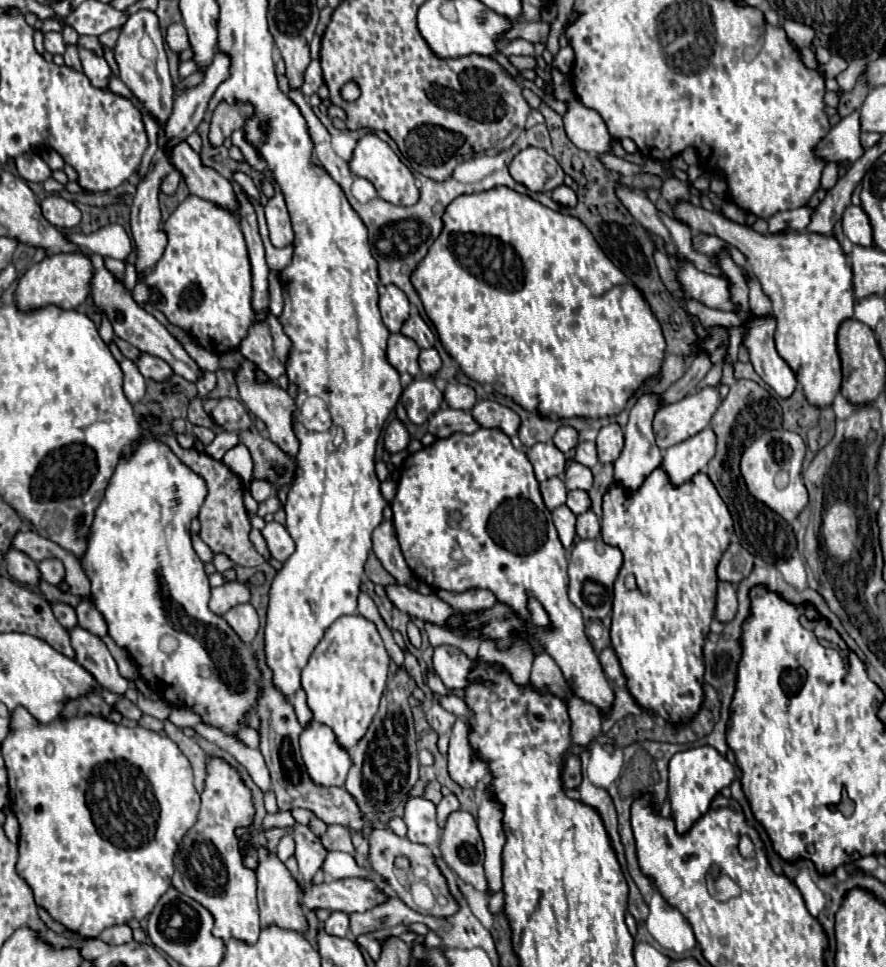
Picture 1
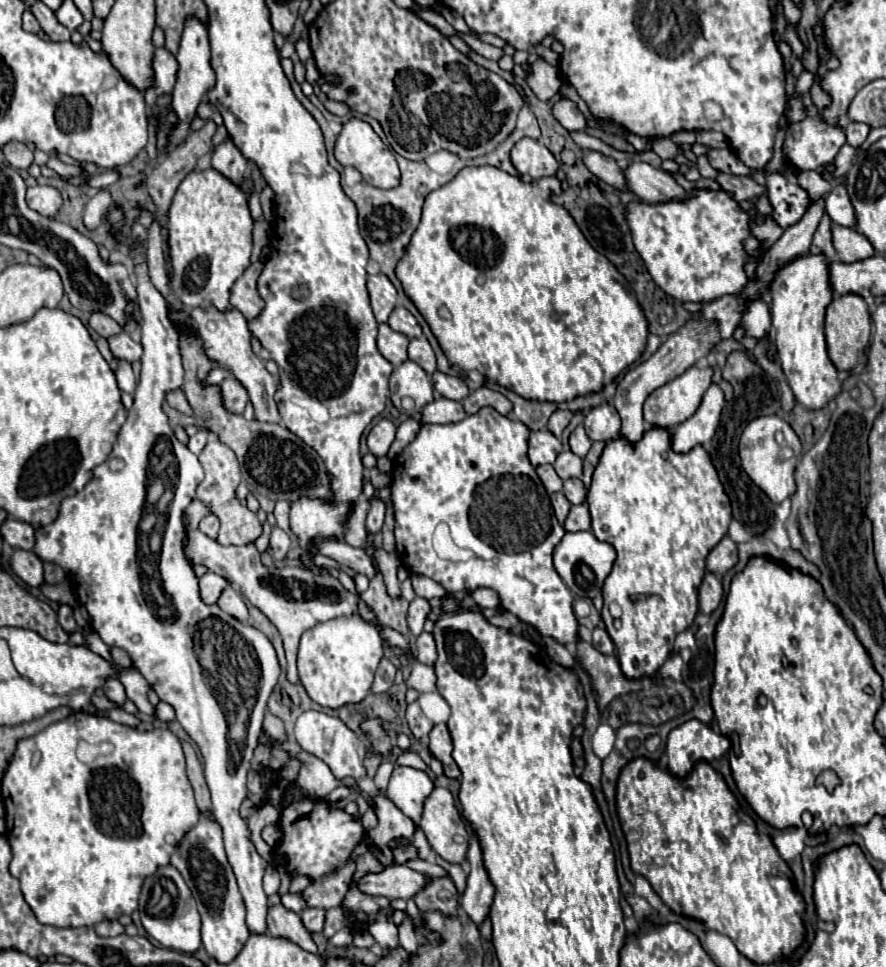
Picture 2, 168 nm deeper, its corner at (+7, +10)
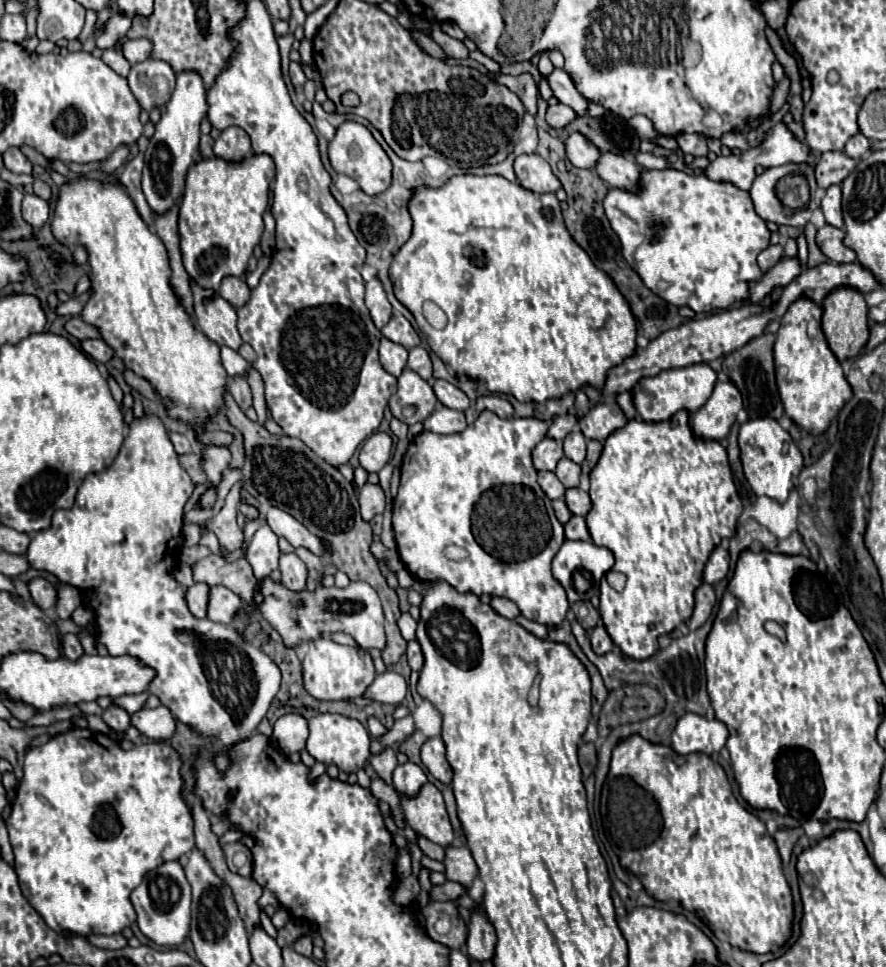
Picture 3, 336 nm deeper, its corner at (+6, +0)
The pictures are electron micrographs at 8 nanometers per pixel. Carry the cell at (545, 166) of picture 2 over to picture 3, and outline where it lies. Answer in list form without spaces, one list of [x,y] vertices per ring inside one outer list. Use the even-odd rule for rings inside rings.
[[[537,153],[519,155],[515,159],[515,175],[521,187],[535,193],[555,193],[561,187],[549,163]]]

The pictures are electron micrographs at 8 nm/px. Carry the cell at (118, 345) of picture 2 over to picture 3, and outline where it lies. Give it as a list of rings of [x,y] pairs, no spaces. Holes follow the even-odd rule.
[[[87,339],[83,341],[81,347],[85,353],[89,353],[95,361],[101,361],[101,363],[109,363],[115,357],[113,347],[109,347],[103,339]]]

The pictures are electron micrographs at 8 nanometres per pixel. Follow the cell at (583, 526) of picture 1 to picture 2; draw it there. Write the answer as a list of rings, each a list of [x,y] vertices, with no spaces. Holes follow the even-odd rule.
[[[574,505],[564,521],[564,529],[566,531],[588,531],[590,529],[590,513],[588,513],[588,505]]]

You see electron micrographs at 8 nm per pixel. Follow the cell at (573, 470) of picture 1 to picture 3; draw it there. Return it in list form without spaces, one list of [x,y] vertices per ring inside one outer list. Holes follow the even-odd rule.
[[[563,457],[555,469],[555,475],[559,477],[559,481],[565,487],[577,487],[579,485],[579,475],[581,475],[581,467],[577,463],[573,463],[571,459]]]

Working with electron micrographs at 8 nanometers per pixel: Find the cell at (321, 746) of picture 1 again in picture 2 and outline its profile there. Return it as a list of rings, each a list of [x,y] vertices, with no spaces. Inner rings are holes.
[[[304,711],[296,719],[294,737],[304,751],[322,759],[330,767],[336,779],[344,779],[344,777],[364,779],[366,777],[366,767],[362,765],[362,757],[360,757],[360,745],[362,745],[360,737],[342,719],[326,715],[322,711]]]

